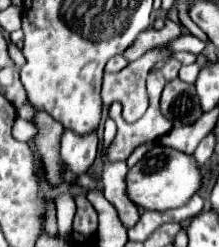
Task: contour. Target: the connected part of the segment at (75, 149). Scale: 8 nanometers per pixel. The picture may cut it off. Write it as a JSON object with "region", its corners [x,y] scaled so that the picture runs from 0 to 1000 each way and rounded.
{"region":[[[301,530],[283,555],[283,652],[301,668],[292,733],[311,749],[338,749],[347,725],[420,676],[438,644],[438,603],[447,603],[447,555],[438,538],[356,555],[329,530]]]}

